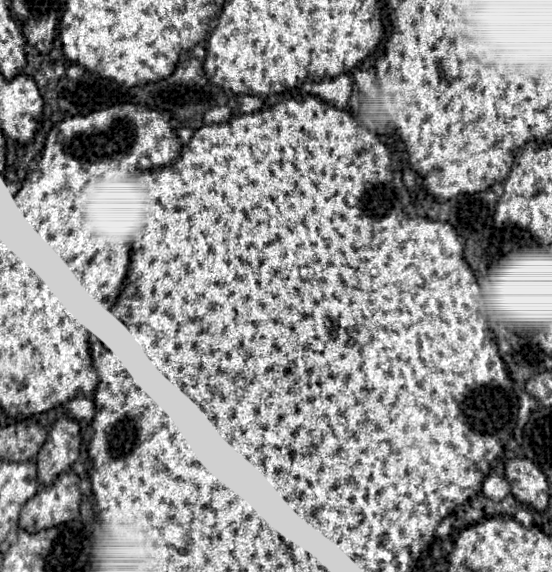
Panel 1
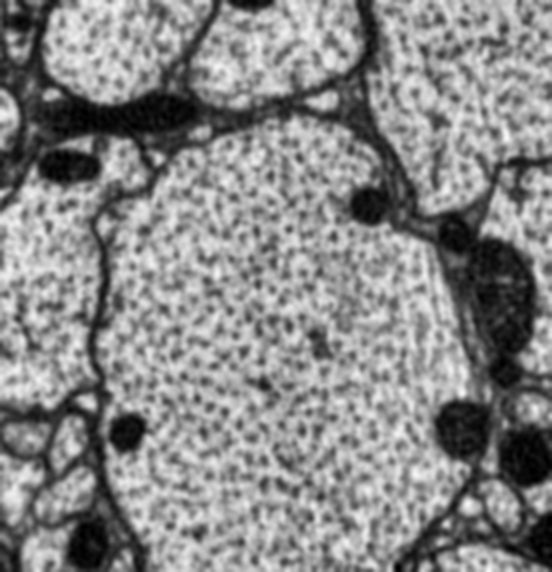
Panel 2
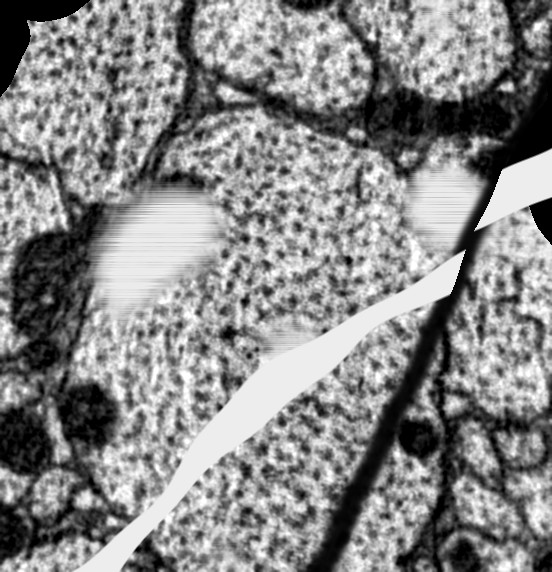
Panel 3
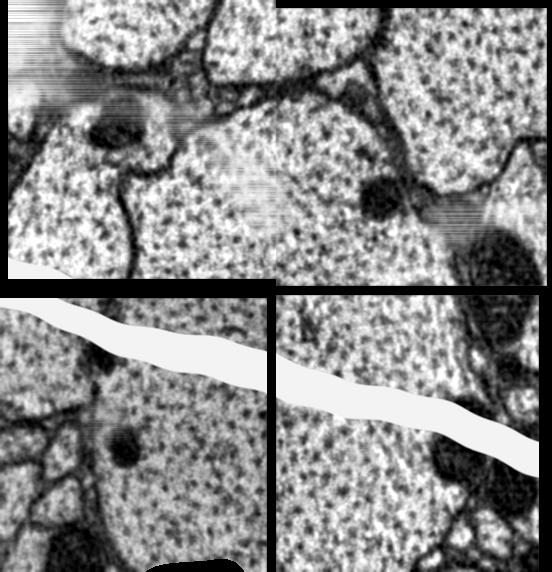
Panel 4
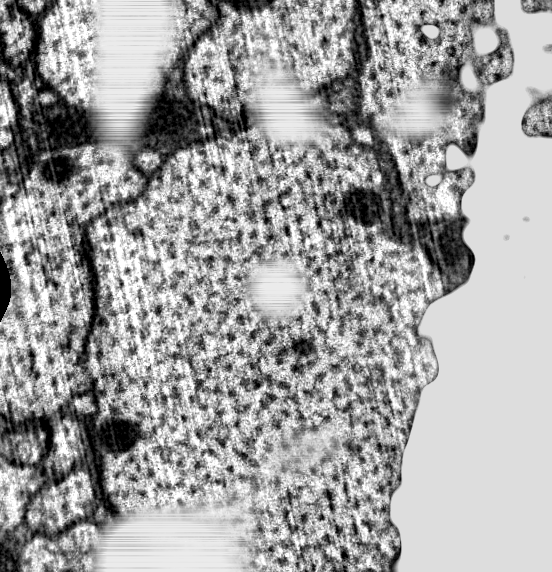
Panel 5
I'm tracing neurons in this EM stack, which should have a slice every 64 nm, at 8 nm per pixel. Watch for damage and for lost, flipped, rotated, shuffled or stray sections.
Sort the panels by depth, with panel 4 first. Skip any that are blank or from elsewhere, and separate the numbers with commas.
4, 1, 2, 3, 5

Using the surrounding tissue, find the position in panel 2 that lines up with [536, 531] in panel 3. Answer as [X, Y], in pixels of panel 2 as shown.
[16, 520]

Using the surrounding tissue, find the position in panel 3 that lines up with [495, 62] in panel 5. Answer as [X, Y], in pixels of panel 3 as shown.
[58, 60]

